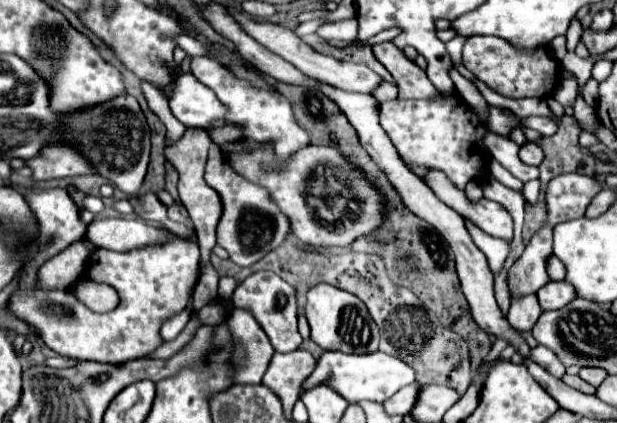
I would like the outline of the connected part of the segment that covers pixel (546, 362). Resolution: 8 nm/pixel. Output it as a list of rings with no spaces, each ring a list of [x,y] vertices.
[[[538,345],[531,349],[529,359],[543,367],[545,371],[553,373],[553,375],[555,375],[555,373],[557,373],[557,369],[559,369],[559,379],[565,375],[565,367],[563,367],[563,365],[561,365],[561,361],[557,359],[557,355],[555,355],[553,351],[549,351],[549,349],[543,345]]]

